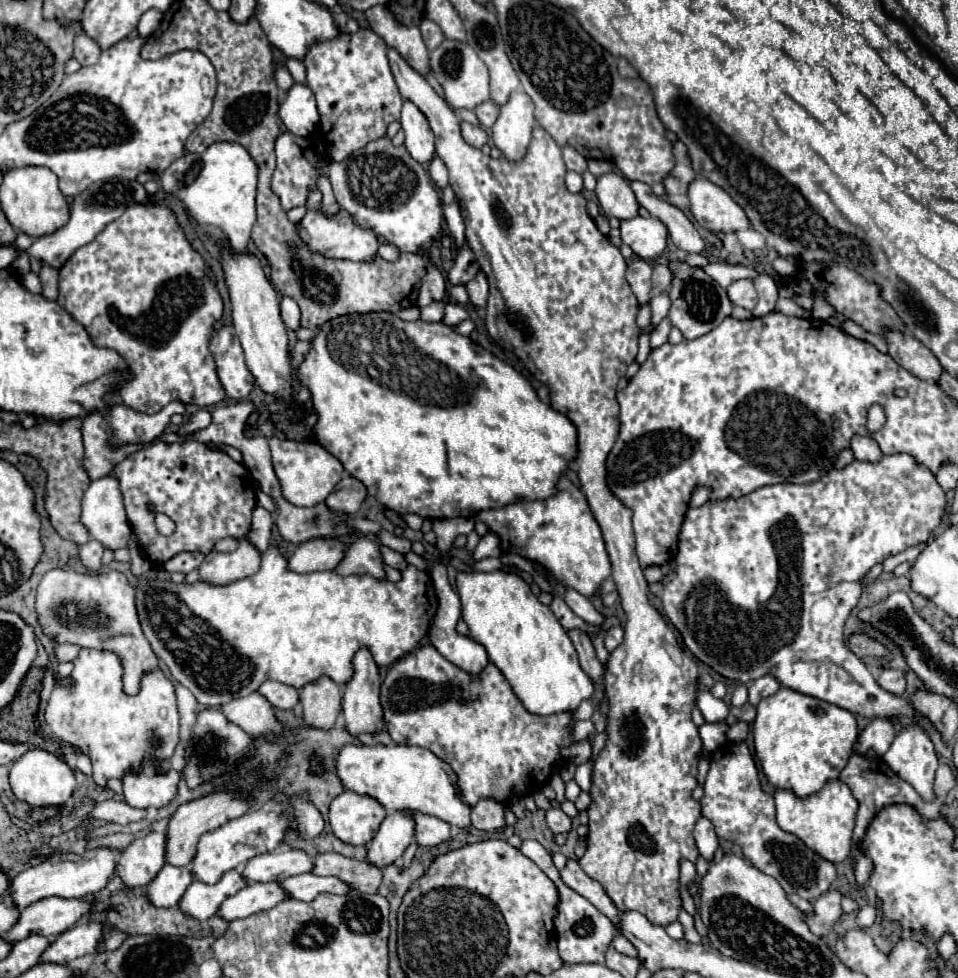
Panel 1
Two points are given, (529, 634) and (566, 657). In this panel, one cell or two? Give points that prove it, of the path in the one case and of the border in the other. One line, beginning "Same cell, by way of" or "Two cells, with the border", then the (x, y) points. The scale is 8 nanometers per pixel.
Same cell, by way of (545, 643)

